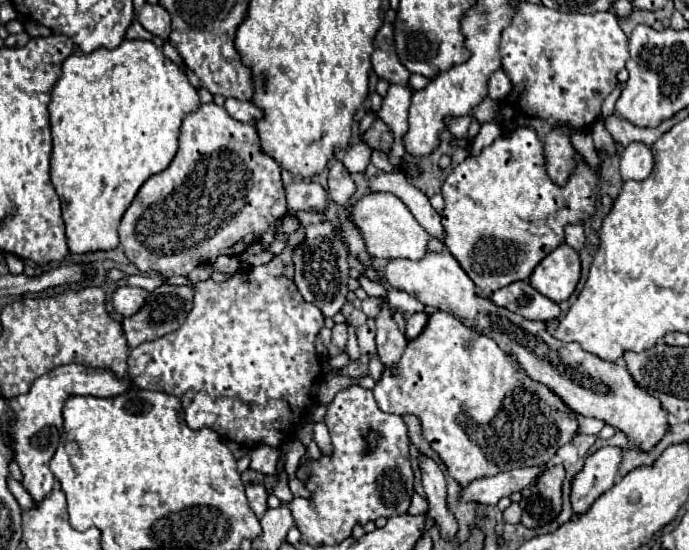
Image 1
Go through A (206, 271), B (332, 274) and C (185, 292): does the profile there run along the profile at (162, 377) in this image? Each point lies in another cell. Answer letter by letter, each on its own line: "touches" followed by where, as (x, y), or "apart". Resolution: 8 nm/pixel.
A: touches (202, 281)
B: touches (308, 301)
C: touches (174, 329)

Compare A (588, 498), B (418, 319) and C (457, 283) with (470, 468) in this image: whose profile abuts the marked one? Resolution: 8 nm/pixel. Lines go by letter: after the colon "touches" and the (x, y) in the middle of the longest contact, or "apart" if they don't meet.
A: apart
B: touches (423, 329)
C: touches (511, 357)

